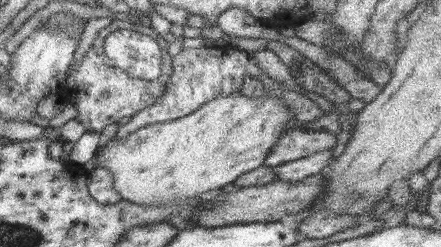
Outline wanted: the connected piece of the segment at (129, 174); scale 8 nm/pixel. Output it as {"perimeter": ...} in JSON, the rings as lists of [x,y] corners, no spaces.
{"perimeter":[[[241,92],[210,100],[195,112],[177,120],[150,124],[129,133],[124,141],[112,139],[107,145],[100,145],[95,160],[99,168],[107,168],[113,175],[113,188],[128,200],[139,206],[172,206],[186,204],[200,198],[209,191],[219,189],[246,172],[251,172],[263,165],[269,149],[281,138],[282,132],[290,127],[287,121],[294,114],[284,106],[278,96],[266,92],[261,97],[248,98]]]}

